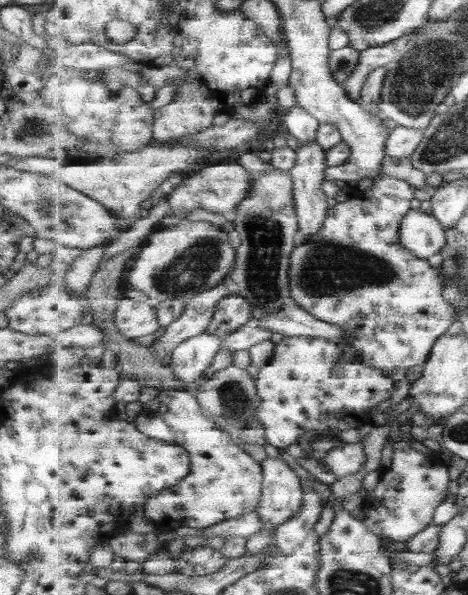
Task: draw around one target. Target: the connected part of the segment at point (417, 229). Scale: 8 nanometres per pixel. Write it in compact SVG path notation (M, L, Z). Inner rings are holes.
M411 209L400 227L400 243L419 259L439 260L448 239L440 221L432 213Z

